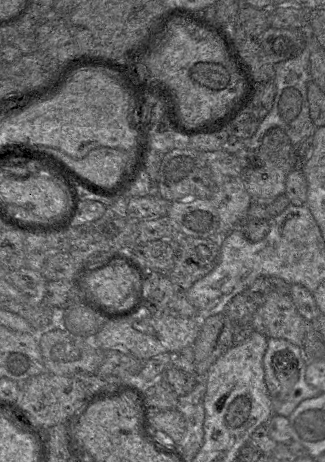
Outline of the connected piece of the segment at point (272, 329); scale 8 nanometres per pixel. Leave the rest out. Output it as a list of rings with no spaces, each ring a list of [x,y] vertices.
[[[271,291],[266,302],[257,308],[252,326],[267,338],[285,339],[302,349],[306,322],[290,294]]]

